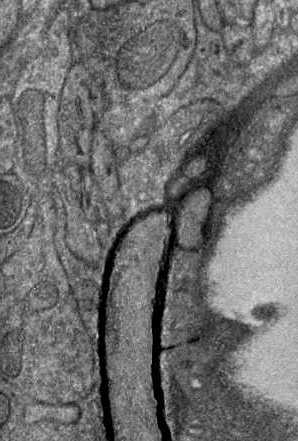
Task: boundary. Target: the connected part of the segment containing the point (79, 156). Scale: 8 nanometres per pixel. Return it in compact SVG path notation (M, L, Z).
M82 62L73 63L65 78L57 113L57 125L60 162L76 164L80 169L90 168L96 118L90 100L90 74Z

